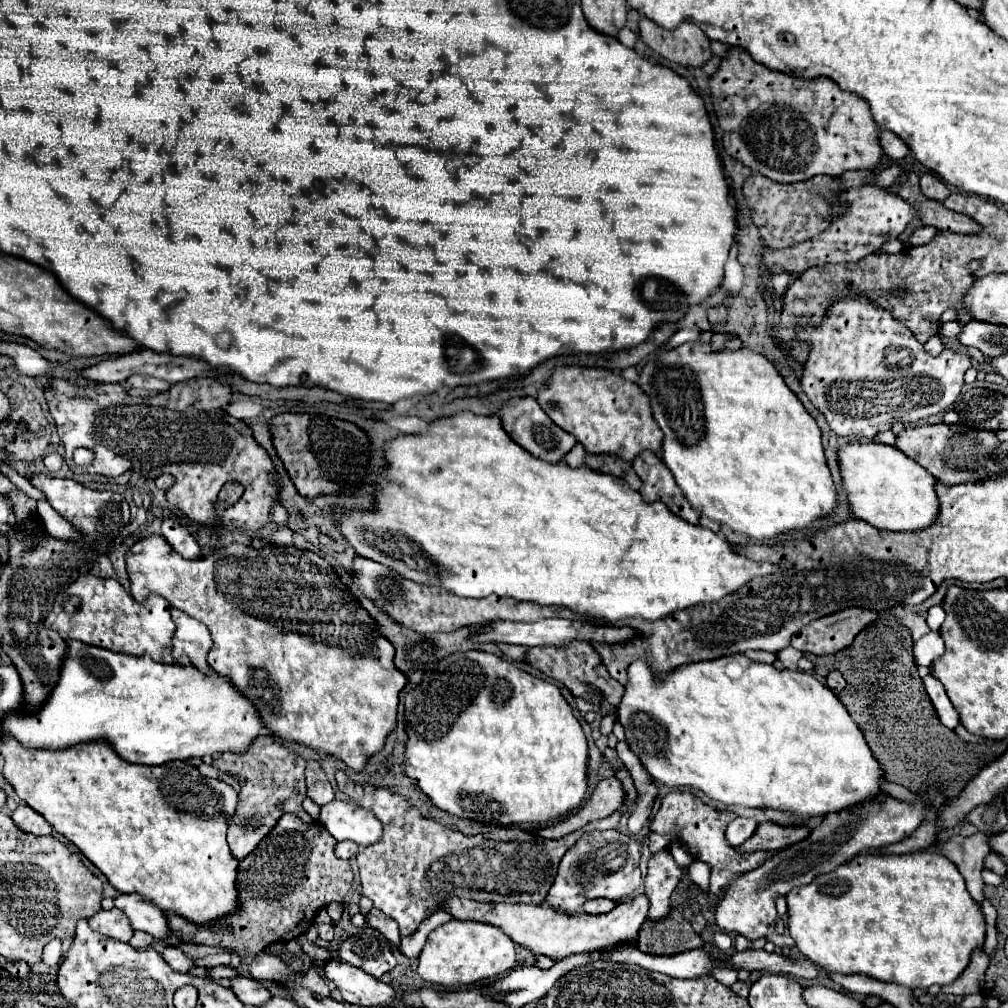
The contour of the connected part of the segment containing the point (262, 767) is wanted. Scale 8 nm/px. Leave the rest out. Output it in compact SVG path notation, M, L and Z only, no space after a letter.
M270 735L256 737L250 743L248 751L244 753L230 753L230 751L222 753L212 765L218 767L220 771L236 775L240 783L236 815L228 827L228 845L232 847L232 853L238 859L244 859L260 843L260 839L268 835L268 831L276 825L276 821L284 813L294 813L304 823L312 823L312 817L302 809L302 801L306 797L306 783L304 783L306 761L290 753L280 743L276 743Z

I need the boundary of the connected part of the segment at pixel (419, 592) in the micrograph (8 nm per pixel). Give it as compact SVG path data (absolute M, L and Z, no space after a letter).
M358 557L354 561L352 571L358 577L360 589L384 611L392 615L398 623L412 627L414 631L420 633L434 633L434 631L456 631L464 625L474 625L484 621L496 621L496 619L508 619L508 621L536 621L544 617L572 617L570 611L564 611L560 607L542 607L538 603L528 603L528 601L518 601L510 597L498 597L498 595L488 595L488 599L464 599L458 595L452 595L450 591L444 591L442 587L428 587L420 583L412 583L394 571L388 571L388 567Z

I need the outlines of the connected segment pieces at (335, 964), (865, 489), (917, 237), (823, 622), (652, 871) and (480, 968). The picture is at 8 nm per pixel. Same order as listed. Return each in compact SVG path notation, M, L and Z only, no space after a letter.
M332 955L332 959L326 963L324 975L330 981L334 981L344 1001L348 1003L366 1007L384 1007L398 999L396 991L388 983L382 983L380 979L374 979L366 971L340 961L336 955Z
M852 443L840 449L840 471L848 489L848 501L856 519L862 519L876 529L886 531L920 531L936 523L940 515L940 501L936 495L936 479L914 459L900 453L900 449L880 443Z
M920 227L920 229L916 229L912 235L910 235L910 239L908 239L908 247L916 247L916 245L924 245L924 243L930 243L936 235L938 235L940 231L936 229L936 227Z
M848 607L808 623L792 637L792 647L814 655L828 655L848 647L854 637L878 619L876 611L862 607Z
M662 851L662 853L650 857L648 875L644 879L646 893L650 897L648 921L656 923L656 921L668 917L668 911L672 911L670 893L676 889L680 879L682 879L682 869L674 863L674 859L668 851Z
M456 919L434 929L428 935L418 961L418 975L424 981L450 989L462 989L484 979L496 979L510 973L516 967L514 943L506 933L502 933L494 925Z

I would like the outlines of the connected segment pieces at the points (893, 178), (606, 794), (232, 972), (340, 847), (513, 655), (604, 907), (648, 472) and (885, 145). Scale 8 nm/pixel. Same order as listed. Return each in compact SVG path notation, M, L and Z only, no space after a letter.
M892 165L892 167L888 167L888 169L884 169L884 171L880 171L880 173L878 173L878 177L876 177L876 183L874 183L874 185L890 187L890 185L894 185L894 183L898 181L898 177L902 177L902 175L904 175L902 167L900 167L900 165Z
M616 777L604 779L594 787L592 797L578 811L572 811L572 815L568 815L560 823L538 829L536 833L540 833L540 837L546 837L546 839L566 837L568 833L582 829L590 821L604 819L604 817L612 815L614 811L618 811L624 805L624 797L626 797L626 793L624 793L620 779L616 779Z
M216 965L216 967L206 967L206 975L210 977L210 979L216 979L216 981L232 981L232 979L236 979L236 977L240 977L240 973L234 969L234 967L230 967L230 965Z
M340 841L336 845L336 857L340 857L340 859L350 859L356 853L358 853L358 845L352 841Z
M498 643L498 649L512 661L522 661L526 655L526 647L514 647L514 645L506 645L506 643Z
M592 899L584 905L584 911L586 913L608 913L614 907L616 907L616 903L610 901L610 899Z
M644 451L634 459L632 467L634 467L636 475L644 481L644 487L640 489L640 493L646 491L644 493L646 501L664 501L674 515L678 515L686 521L698 523L696 511L684 499L670 469L664 465L664 461L658 455Z
M880 129L880 145L884 149L884 153L890 157L890 159L902 159L908 155L908 147L904 145L902 139L898 139L892 131L888 129Z

